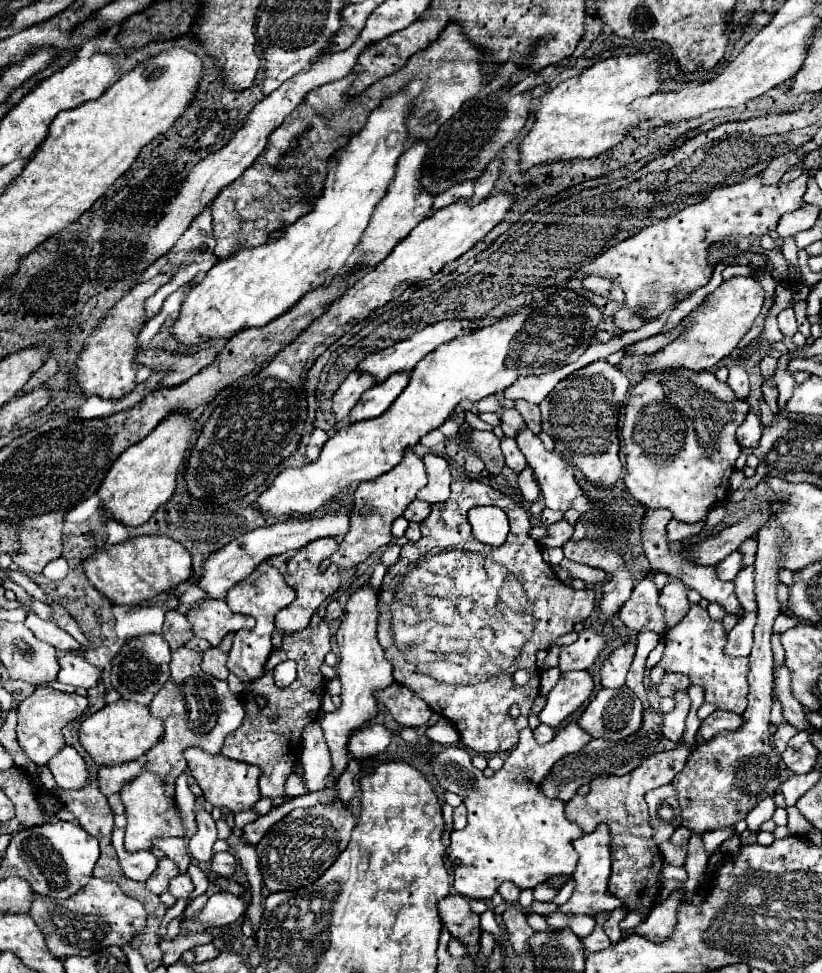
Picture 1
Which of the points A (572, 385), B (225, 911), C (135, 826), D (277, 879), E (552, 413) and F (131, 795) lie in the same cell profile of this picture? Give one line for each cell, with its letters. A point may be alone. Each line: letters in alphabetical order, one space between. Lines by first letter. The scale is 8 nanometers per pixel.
A E
B
C F
D

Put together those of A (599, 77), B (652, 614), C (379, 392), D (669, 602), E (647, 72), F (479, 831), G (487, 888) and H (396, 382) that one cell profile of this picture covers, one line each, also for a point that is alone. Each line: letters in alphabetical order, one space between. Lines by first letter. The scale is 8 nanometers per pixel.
A E
B
C H
D
F G

